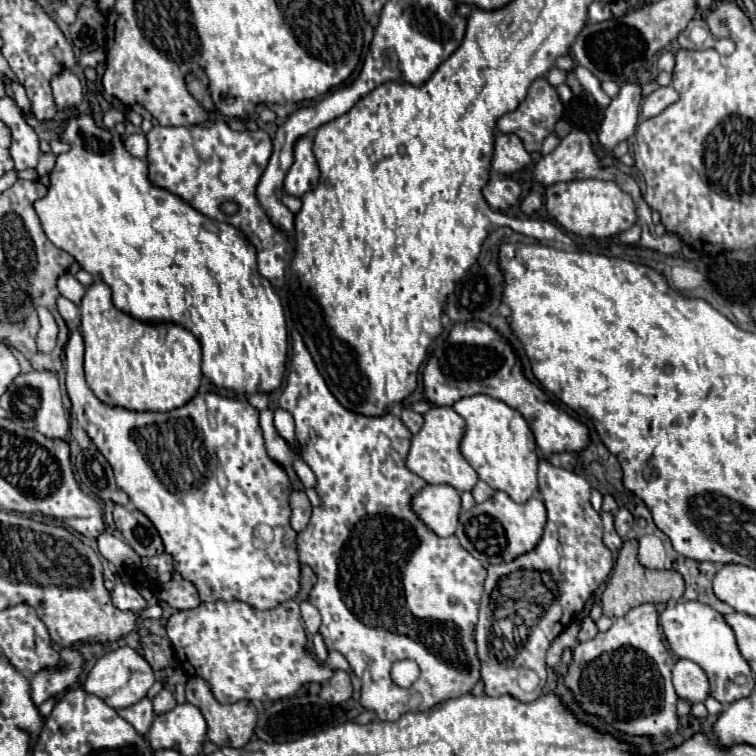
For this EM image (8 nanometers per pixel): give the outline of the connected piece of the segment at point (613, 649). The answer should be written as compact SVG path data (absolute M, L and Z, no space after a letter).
M641 604L629 610L625 616L615 618L613 626L607 632L599 632L593 640L577 644L573 648L573 660L569 664L565 686L571 690L575 702L589 716L599 718L601 722L613 726L617 732L627 736L647 736L653 744L663 744L677 732L677 694L671 684L673 658L667 652L661 632L659 632L659 614L653 604Z

